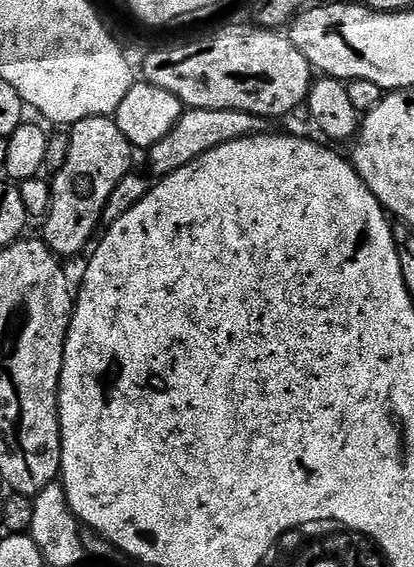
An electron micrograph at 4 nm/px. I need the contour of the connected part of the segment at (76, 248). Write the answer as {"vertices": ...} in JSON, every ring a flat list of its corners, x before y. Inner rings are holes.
{"vertices":[[104,115,73,124,68,134,68,161,64,161,59,171,53,172,52,205,40,232,46,246,59,257,78,255,86,246,91,246,94,230,102,223,102,211,108,205,108,197,112,197,112,189,120,185,122,178,131,174,130,162,136,155,135,148,131,147,128,137,120,133,117,123]]}

